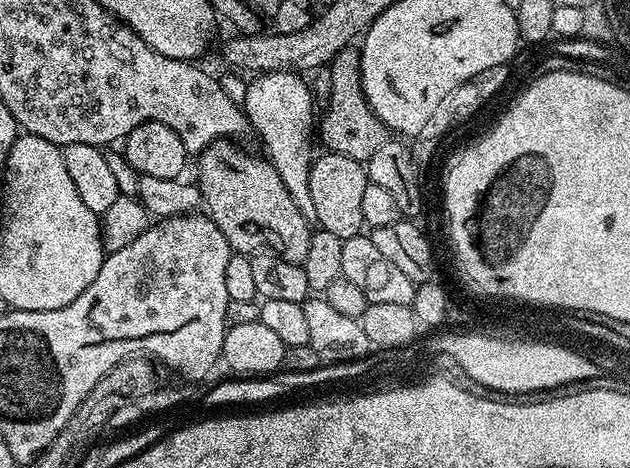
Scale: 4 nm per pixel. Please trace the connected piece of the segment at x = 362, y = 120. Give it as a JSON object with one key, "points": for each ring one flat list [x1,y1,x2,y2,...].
{"points":[[355,44,347,45,327,66,328,73,328,106,324,109,324,118,318,121,318,141,329,153,346,155,350,159,366,163,378,147,382,147,390,139,390,131,374,115,369,107,366,95,362,91,362,75,360,74,360,51]]}

